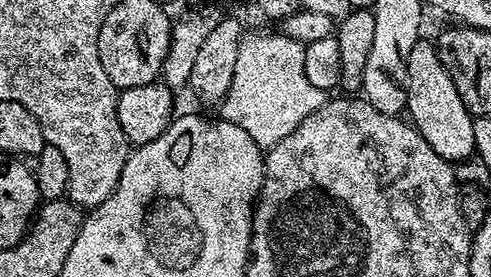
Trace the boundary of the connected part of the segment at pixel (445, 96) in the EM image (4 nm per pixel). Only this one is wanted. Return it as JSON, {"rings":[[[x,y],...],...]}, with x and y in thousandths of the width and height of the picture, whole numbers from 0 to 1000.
{"rings":[[[851,141],[829,206],[829,415],[862,509],[870,509],[870,523],[878,523],[878,538],[886,538],[894,567],[931,596],[937,592],[937,574],[965,556],[965,419],[943,379],[943,350],[935,350],[935,332],[927,325],[927,292],[919,292],[910,249],[902,249],[902,220],[894,220],[888,166],[876,144],[872,155],[870,141]]]}

